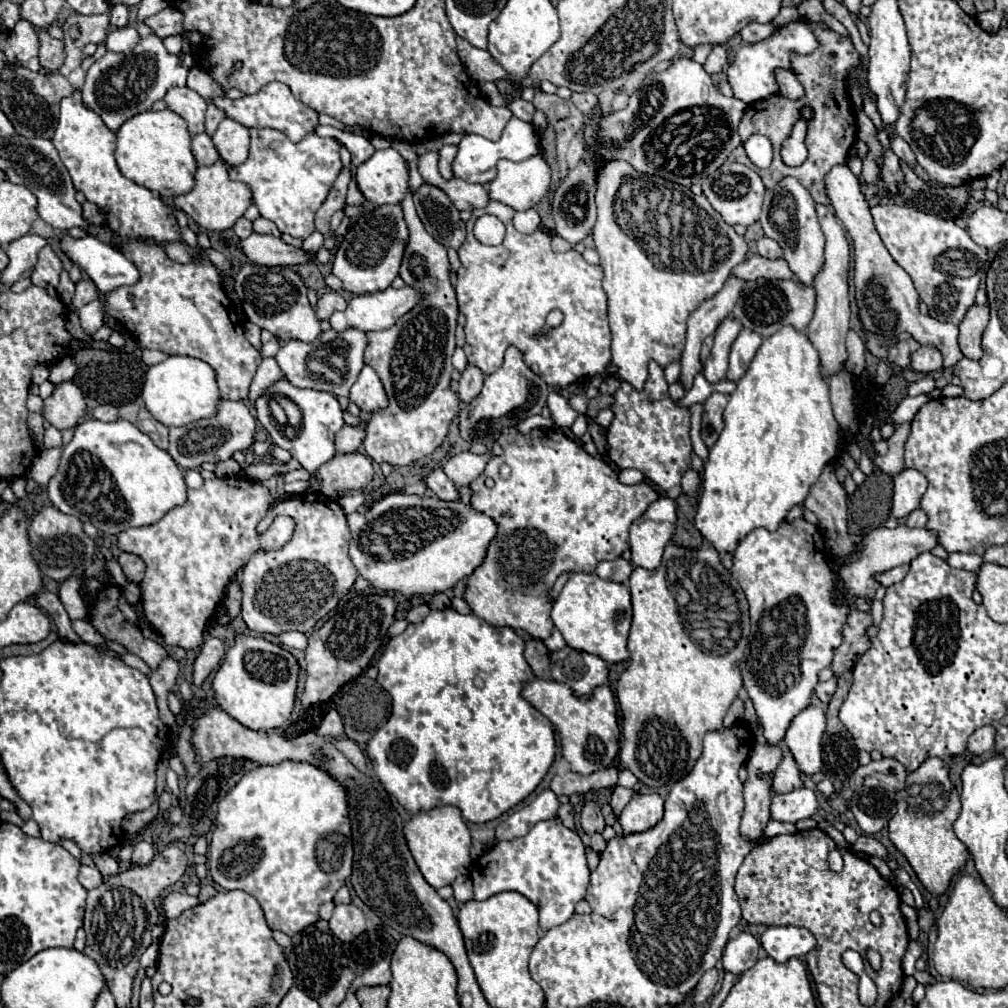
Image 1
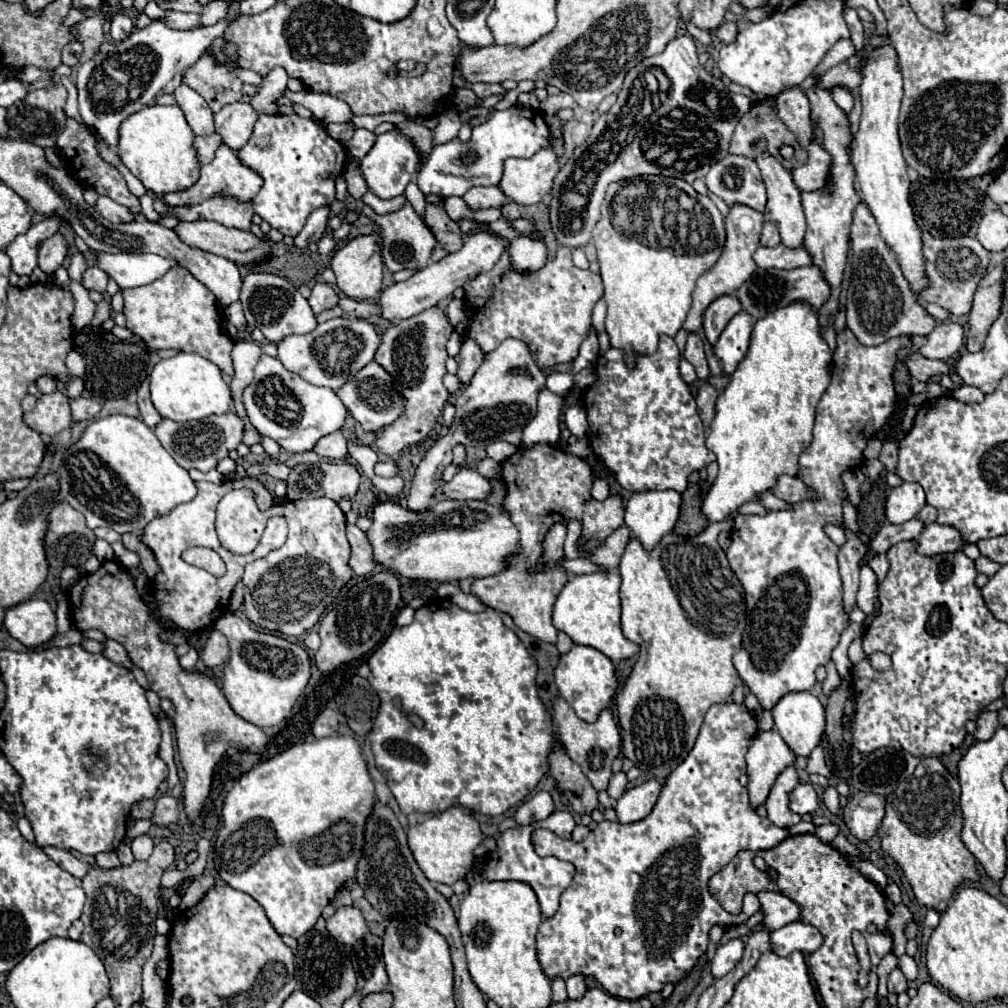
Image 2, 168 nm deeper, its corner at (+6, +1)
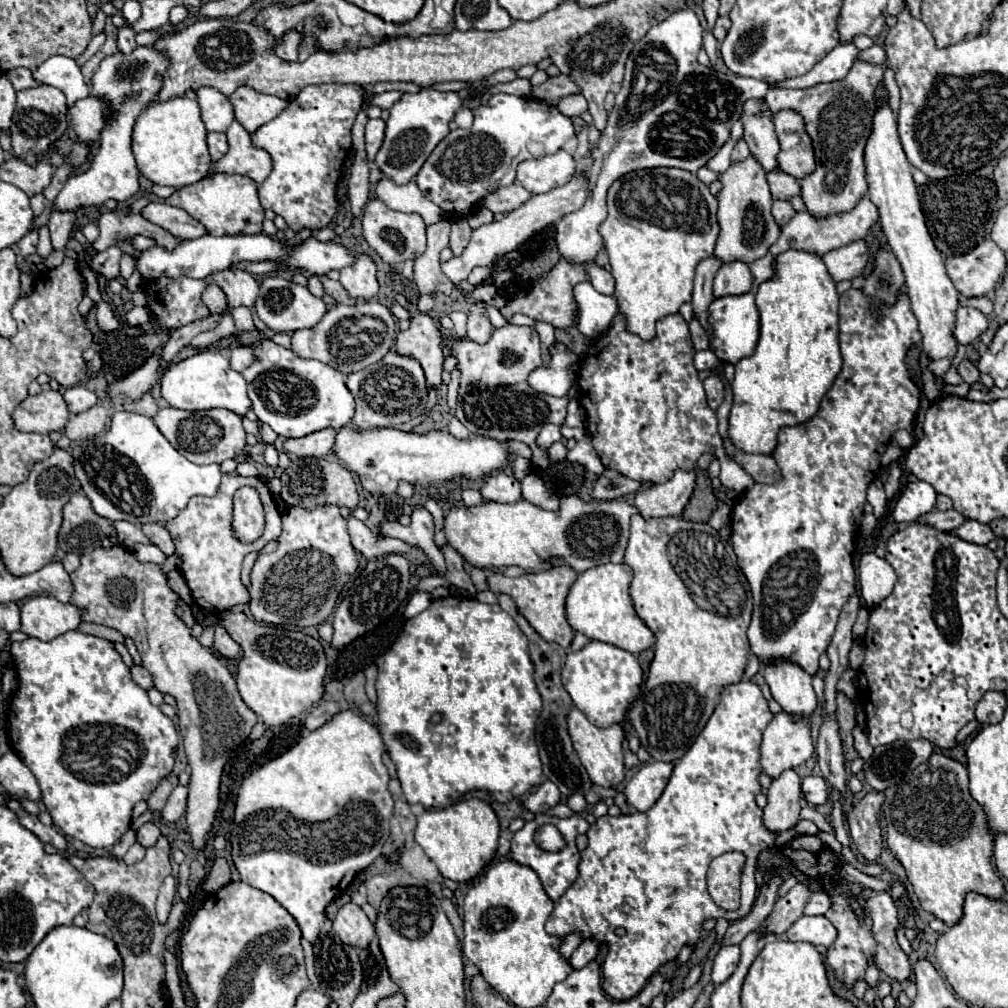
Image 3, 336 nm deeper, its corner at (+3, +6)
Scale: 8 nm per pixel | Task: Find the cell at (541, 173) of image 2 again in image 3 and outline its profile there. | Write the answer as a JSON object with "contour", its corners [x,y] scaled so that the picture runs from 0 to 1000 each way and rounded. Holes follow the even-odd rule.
{"contour":[[[554,149],[534,159],[522,159],[514,165],[514,181],[528,192],[540,192],[562,183],[571,173],[569,157]]]}

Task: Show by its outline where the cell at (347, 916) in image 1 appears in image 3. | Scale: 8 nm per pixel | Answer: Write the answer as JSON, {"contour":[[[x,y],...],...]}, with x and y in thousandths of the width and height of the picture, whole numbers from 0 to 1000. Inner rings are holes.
{"contour":[[[341,897],[331,911],[331,925],[345,938],[363,940],[371,931],[371,917],[353,897]]]}

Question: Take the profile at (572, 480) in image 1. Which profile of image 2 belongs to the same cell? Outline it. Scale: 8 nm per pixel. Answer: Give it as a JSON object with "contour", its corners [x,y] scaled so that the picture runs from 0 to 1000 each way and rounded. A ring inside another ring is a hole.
{"contour":[[[529,441],[527,445],[517,443],[511,451],[503,453],[497,459],[497,473],[503,481],[497,505],[505,509],[507,517],[515,525],[517,547],[503,553],[503,564],[499,564],[499,568],[471,574],[467,580],[467,588],[479,600],[507,610],[511,620],[521,628],[527,628],[537,636],[551,638],[553,624],[547,618],[547,604],[555,586],[563,578],[563,566],[559,564],[559,561],[547,561],[543,564],[537,564],[535,555],[539,551],[539,537],[543,533],[543,527],[547,525],[547,521],[551,521],[551,517],[561,523],[566,517],[574,517],[574,551],[582,553],[582,537],[592,537],[596,541],[610,525],[618,521],[618,495],[616,491],[606,491],[600,497],[588,495],[586,483],[590,471],[584,459],[549,441]]]}

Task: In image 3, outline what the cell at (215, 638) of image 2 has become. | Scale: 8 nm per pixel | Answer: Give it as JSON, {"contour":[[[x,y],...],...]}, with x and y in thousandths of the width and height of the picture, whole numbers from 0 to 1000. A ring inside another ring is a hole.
{"contour":[[[214,619],[214,625],[212,625],[212,643],[222,653],[234,653],[238,649],[238,641],[230,635],[230,631],[222,625],[220,619]]]}

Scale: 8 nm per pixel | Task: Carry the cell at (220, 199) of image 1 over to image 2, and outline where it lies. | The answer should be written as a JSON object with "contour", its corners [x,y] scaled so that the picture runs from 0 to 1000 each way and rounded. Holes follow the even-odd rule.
{"contour":[[[219,144],[213,152],[213,158],[205,164],[199,164],[199,174],[197,174],[197,178],[191,186],[188,186],[184,189],[178,189],[178,191],[166,191],[162,195],[162,199],[168,205],[195,203],[197,199],[205,199],[205,195],[213,195],[213,191],[225,191],[227,195],[237,195],[237,199],[249,199],[255,193],[255,189],[259,188],[259,184],[261,184],[261,178],[253,170],[249,170],[247,166],[239,164],[233,150]]]}

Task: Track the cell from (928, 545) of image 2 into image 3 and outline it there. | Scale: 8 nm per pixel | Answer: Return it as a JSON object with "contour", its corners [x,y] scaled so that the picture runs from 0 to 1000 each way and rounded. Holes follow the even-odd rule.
{"contour":[[[958,516],[952,524],[944,526],[944,530],[952,532],[958,538],[964,540],[980,540],[982,536],[988,536],[988,530],[984,528],[984,524],[980,520],[968,518],[968,516]]]}

